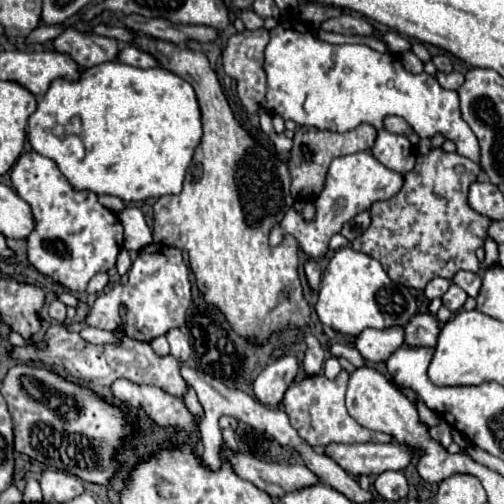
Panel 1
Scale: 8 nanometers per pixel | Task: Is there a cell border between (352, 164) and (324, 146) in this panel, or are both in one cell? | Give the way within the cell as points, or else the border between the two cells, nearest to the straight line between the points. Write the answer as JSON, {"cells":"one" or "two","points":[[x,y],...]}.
{"cells":"two","points":[[312,202],[324,189],[326,174],[334,158],[355,154],[356,152],[372,151]]}

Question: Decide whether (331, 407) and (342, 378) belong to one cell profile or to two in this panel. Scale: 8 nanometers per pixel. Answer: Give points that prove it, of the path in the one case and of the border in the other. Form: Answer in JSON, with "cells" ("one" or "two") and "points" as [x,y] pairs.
{"cells":"one","points":[[329,404],[338,393]]}

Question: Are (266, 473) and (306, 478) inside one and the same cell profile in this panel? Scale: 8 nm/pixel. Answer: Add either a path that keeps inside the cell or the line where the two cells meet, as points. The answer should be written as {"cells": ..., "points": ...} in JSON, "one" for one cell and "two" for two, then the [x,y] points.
{"cells":"one","points":[[272,472]]}

